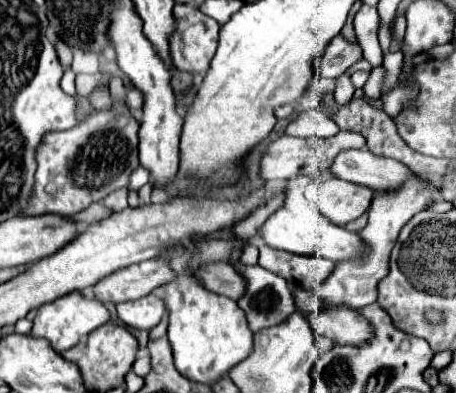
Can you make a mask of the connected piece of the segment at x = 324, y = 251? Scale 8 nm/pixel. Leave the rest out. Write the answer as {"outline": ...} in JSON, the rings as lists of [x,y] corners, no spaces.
{"outline":[[[297,179],[289,181],[287,187],[291,187],[291,191],[287,191],[285,203],[279,211],[275,211],[259,229],[259,237],[263,239],[265,245],[273,247],[273,249],[281,249],[281,251],[289,251],[289,253],[297,253],[297,255],[319,255],[325,259],[331,259],[333,263],[361,255],[363,253],[363,243],[357,237],[357,233],[347,231],[345,227],[339,227],[335,223],[331,223],[327,217],[323,217],[313,203],[309,203],[303,195],[303,187],[305,187],[307,179]]]}

